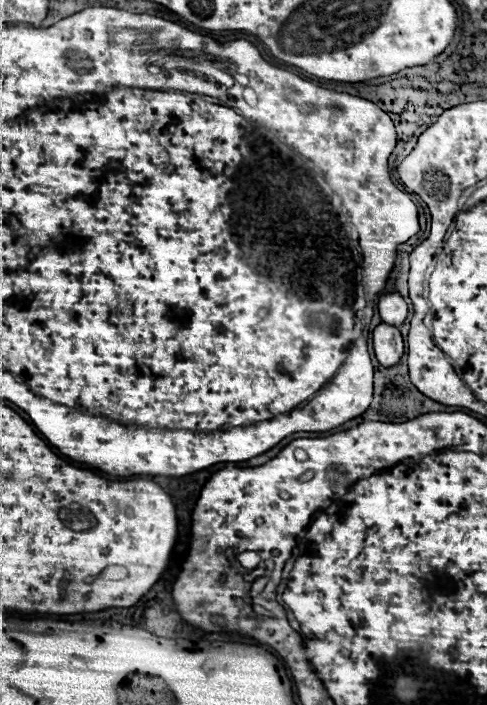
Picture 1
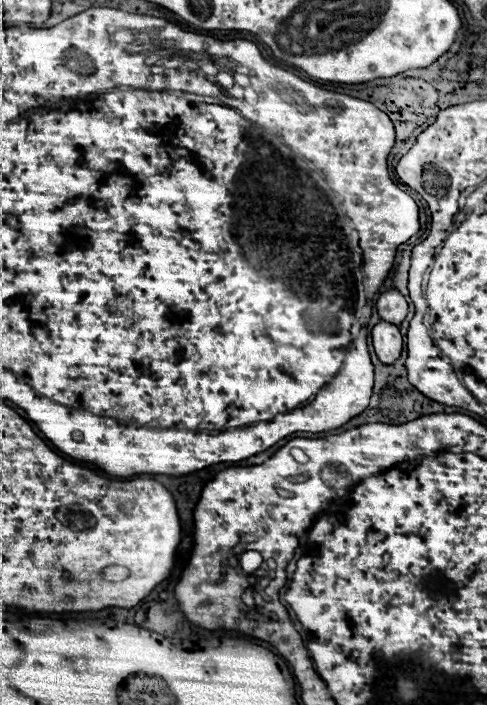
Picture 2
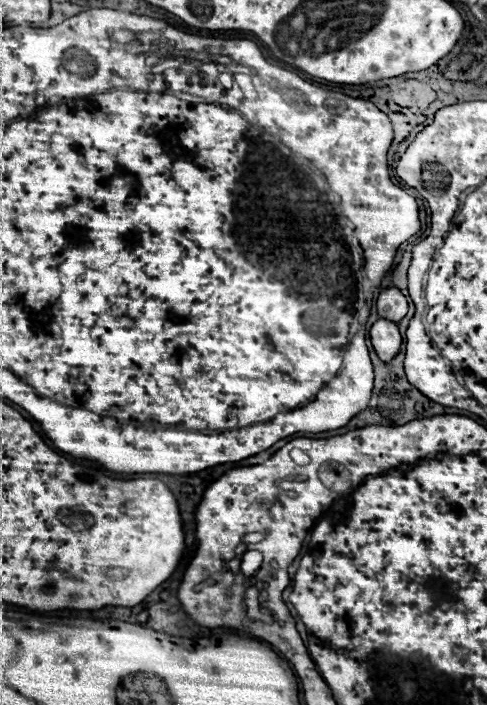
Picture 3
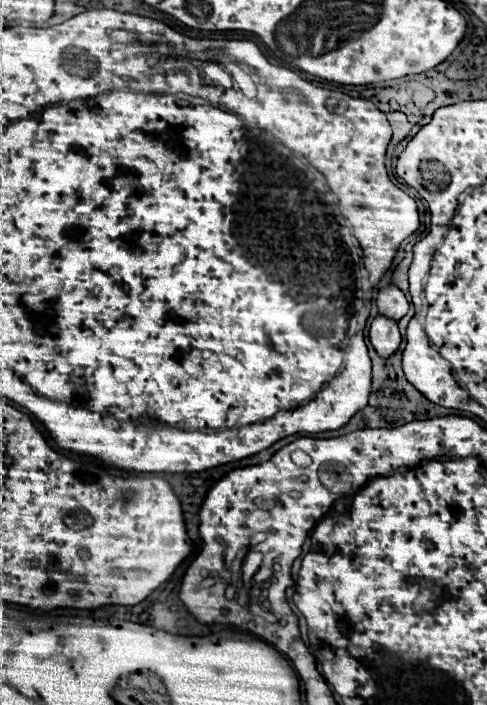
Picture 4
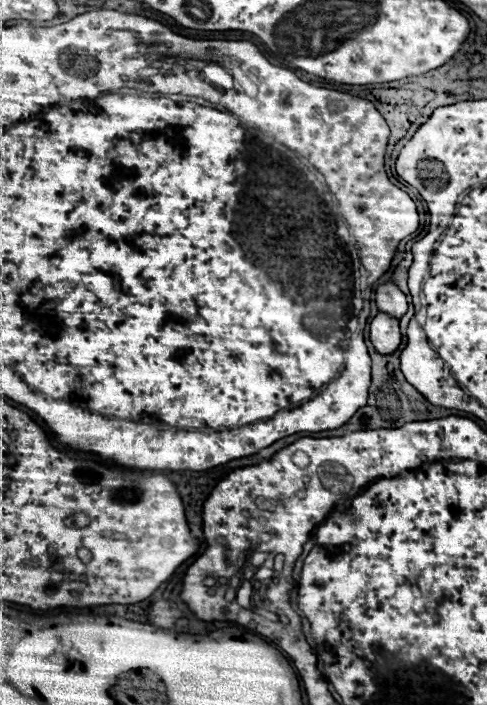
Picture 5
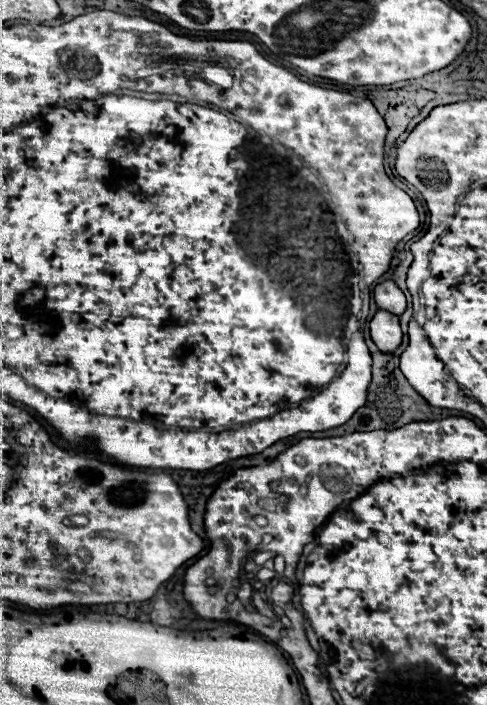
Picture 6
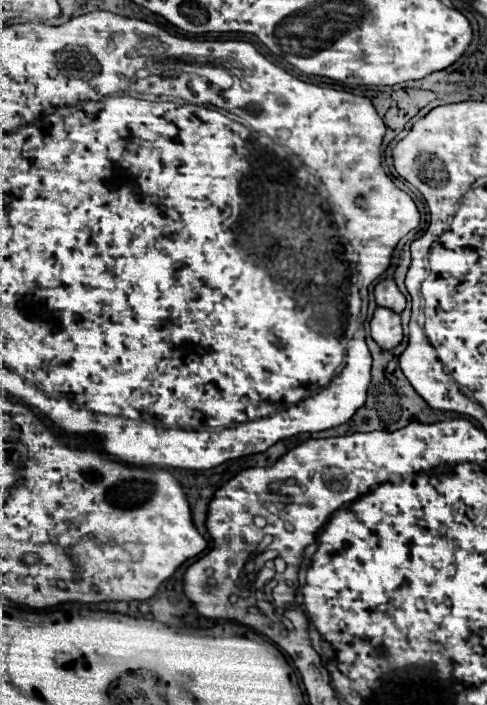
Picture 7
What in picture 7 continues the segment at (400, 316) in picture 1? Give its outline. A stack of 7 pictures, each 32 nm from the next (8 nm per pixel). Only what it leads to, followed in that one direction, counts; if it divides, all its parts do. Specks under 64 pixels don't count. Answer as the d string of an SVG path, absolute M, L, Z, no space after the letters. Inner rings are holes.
M392 278L378 282L376 288L374 288L374 296L376 296L376 304L378 306L394 310L396 314L402 314L402 310L406 306L406 298L398 290L398 286L396 286L396 282Z

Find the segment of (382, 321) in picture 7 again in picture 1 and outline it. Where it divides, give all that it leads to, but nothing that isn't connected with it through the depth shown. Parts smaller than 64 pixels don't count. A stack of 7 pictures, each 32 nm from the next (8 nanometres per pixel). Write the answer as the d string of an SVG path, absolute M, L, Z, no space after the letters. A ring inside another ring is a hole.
M380 322L374 328L372 338L374 338L374 352L378 362L382 362L382 366L388 366L388 368L396 366L404 354L404 342L402 342L400 330Z

